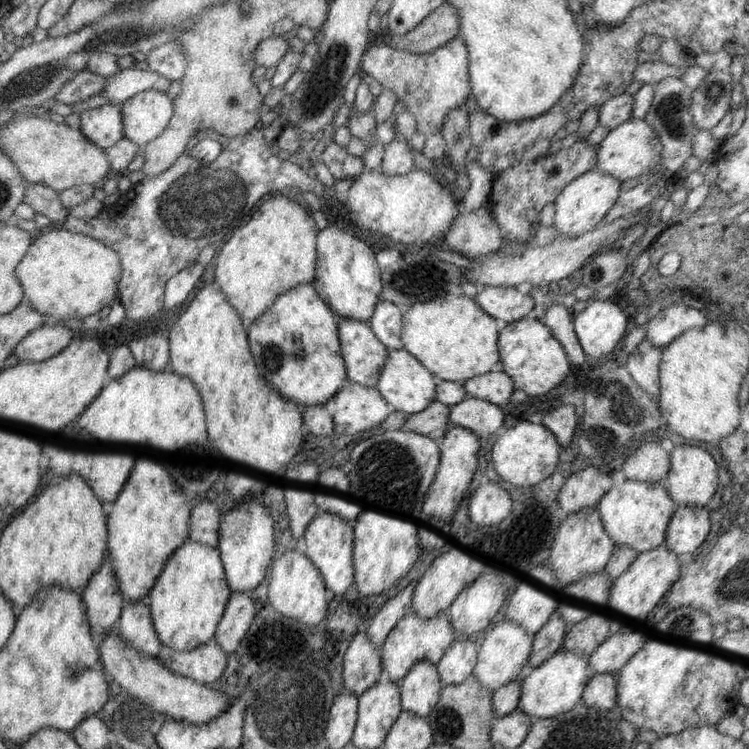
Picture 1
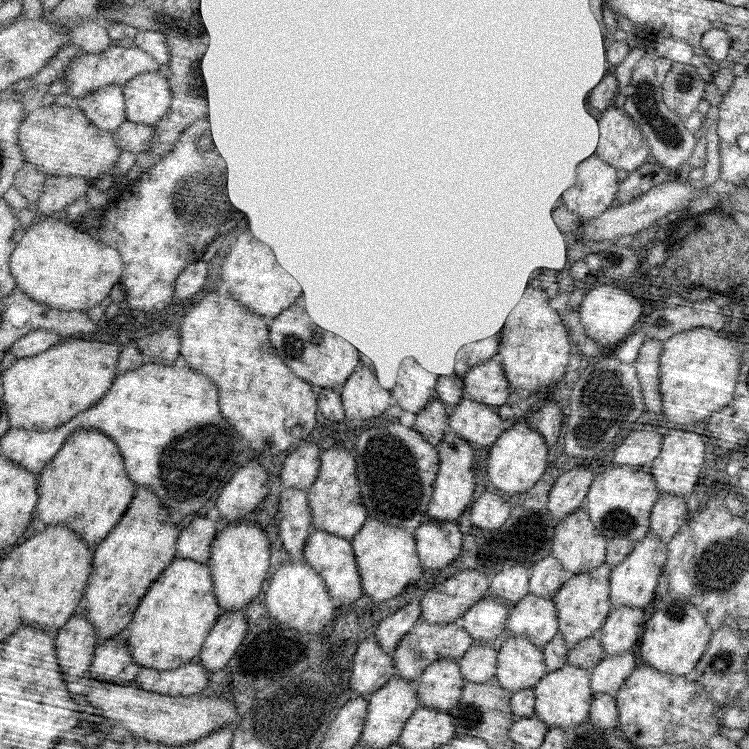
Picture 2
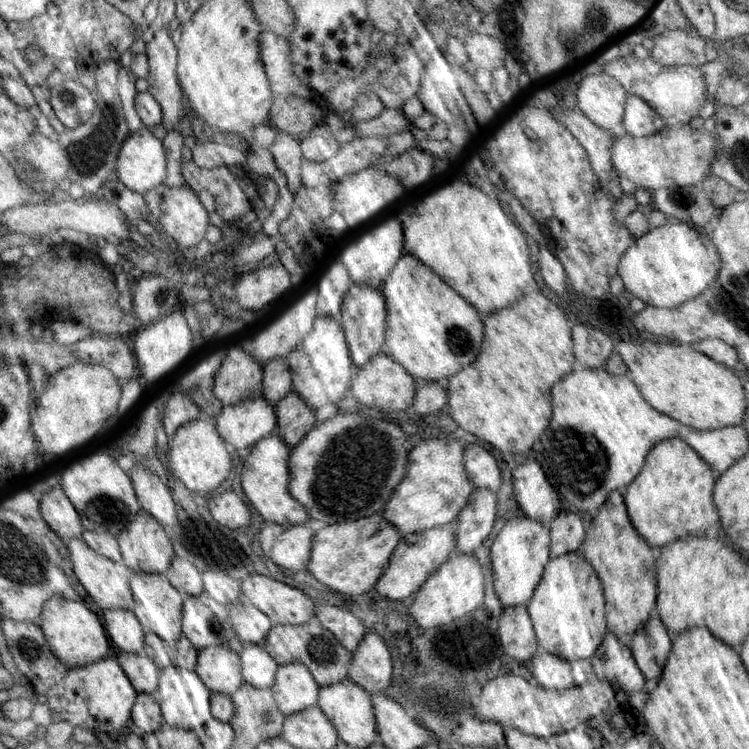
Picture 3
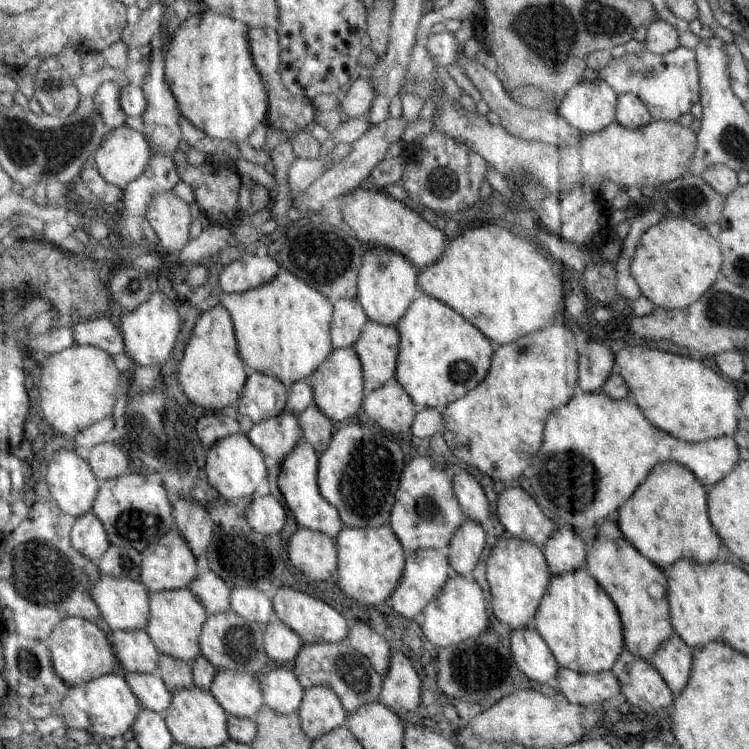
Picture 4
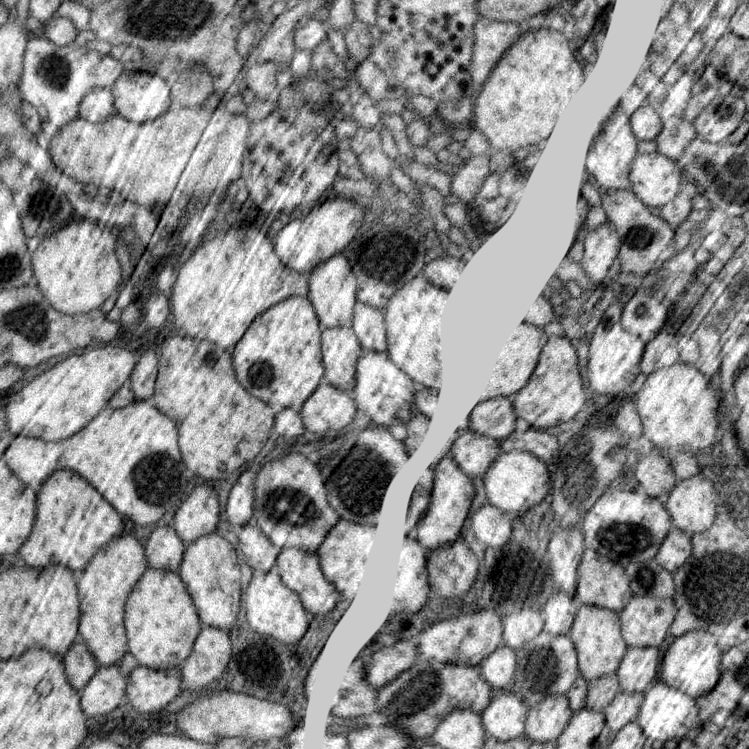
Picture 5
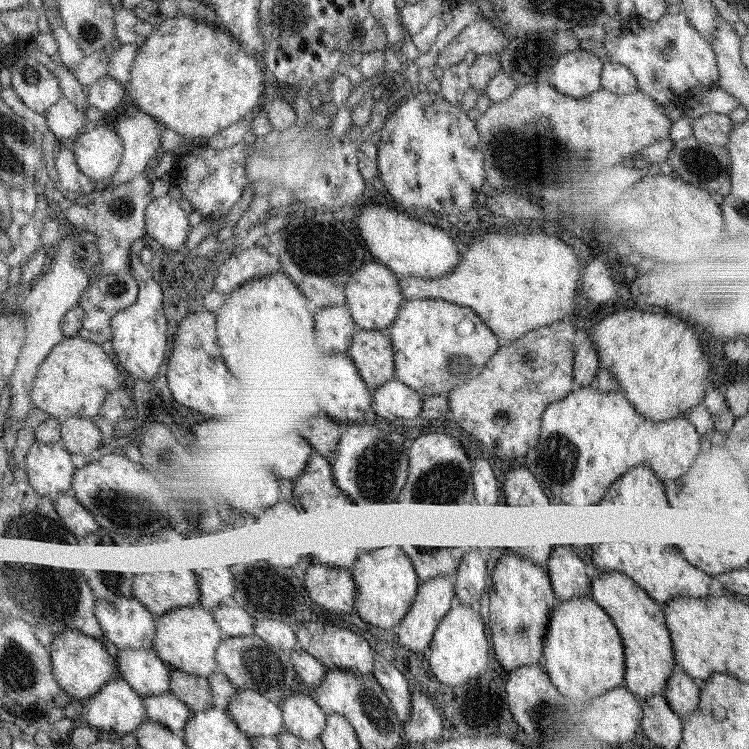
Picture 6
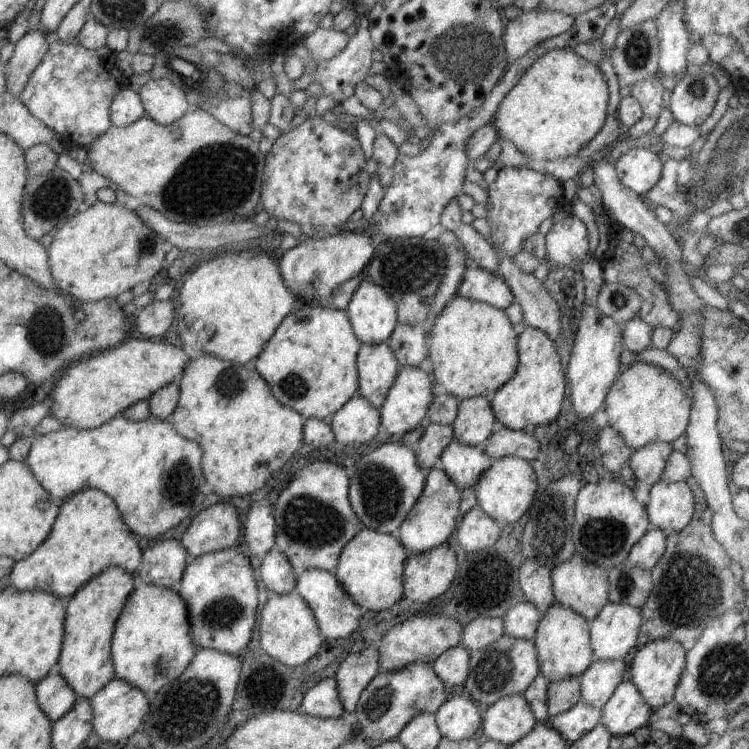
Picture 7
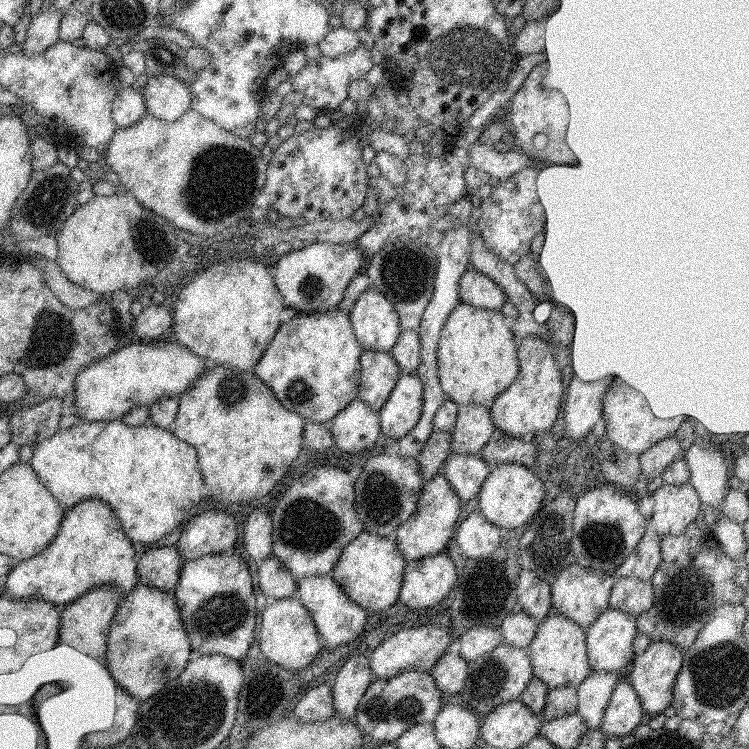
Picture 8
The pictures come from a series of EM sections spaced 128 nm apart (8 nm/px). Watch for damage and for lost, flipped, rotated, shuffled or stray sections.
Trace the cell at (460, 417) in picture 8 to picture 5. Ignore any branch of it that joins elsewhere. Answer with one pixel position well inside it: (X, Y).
(491, 417)

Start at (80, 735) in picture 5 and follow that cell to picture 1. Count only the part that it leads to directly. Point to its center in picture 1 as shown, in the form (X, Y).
(52, 675)

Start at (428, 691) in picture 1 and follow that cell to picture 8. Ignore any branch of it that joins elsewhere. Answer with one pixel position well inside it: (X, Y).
(419, 745)

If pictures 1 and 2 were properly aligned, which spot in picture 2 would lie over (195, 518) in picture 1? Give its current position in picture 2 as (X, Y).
(190, 534)

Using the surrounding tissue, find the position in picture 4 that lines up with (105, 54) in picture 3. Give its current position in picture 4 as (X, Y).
(94, 42)

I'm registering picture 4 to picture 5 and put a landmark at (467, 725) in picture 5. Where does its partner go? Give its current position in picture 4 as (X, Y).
(318, 708)

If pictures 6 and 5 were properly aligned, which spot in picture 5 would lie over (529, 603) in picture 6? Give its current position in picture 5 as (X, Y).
(200, 578)

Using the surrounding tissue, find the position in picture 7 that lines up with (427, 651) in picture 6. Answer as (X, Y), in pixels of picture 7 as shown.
(326, 628)

